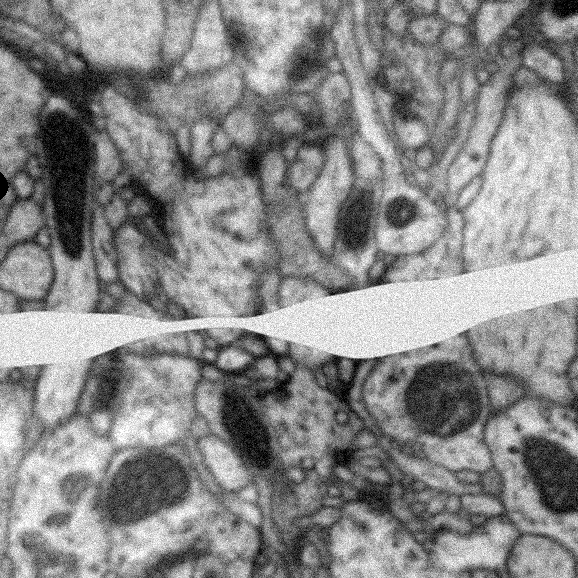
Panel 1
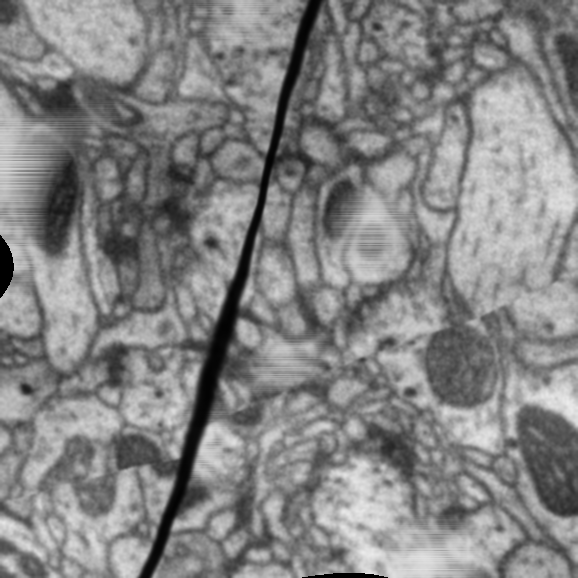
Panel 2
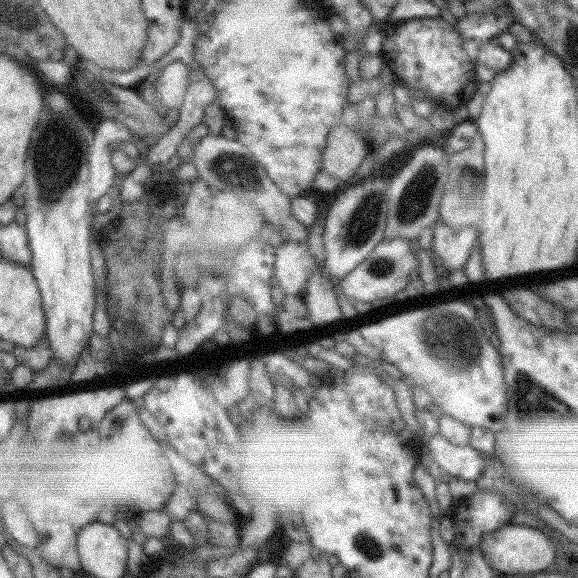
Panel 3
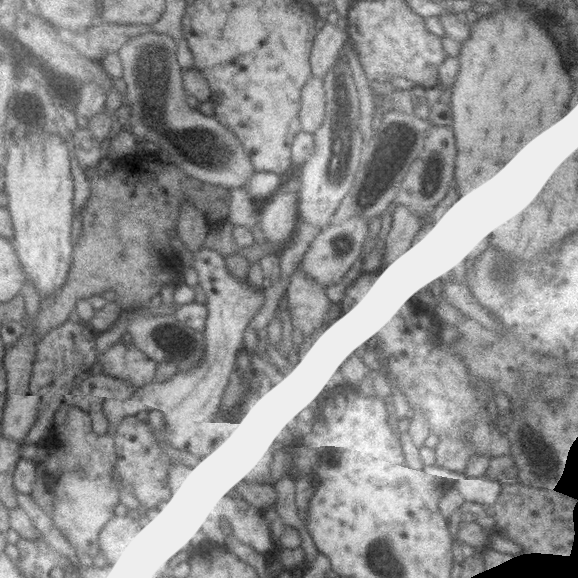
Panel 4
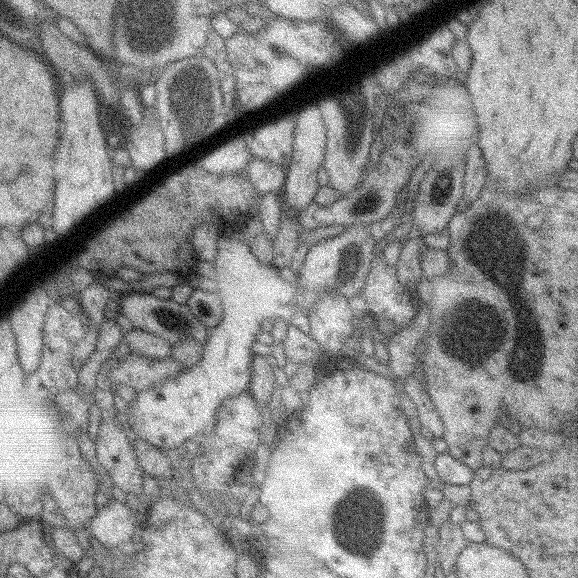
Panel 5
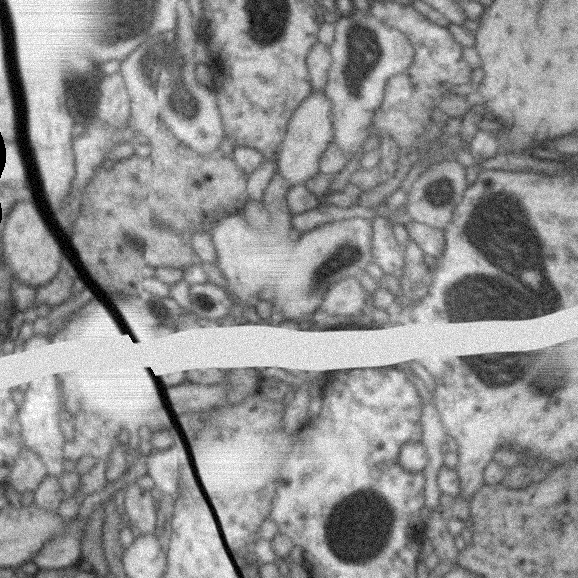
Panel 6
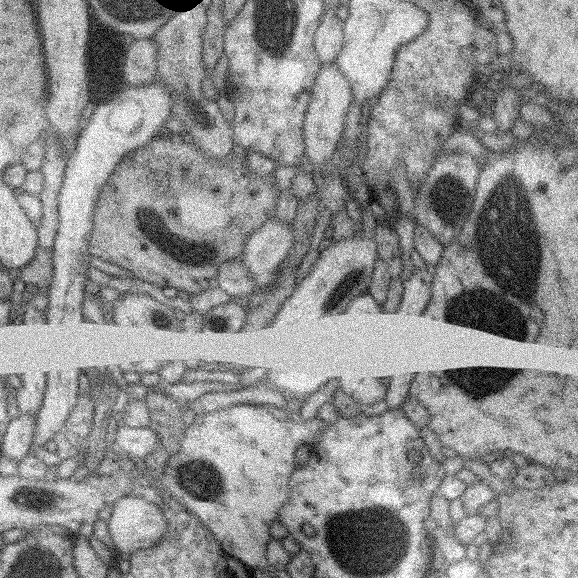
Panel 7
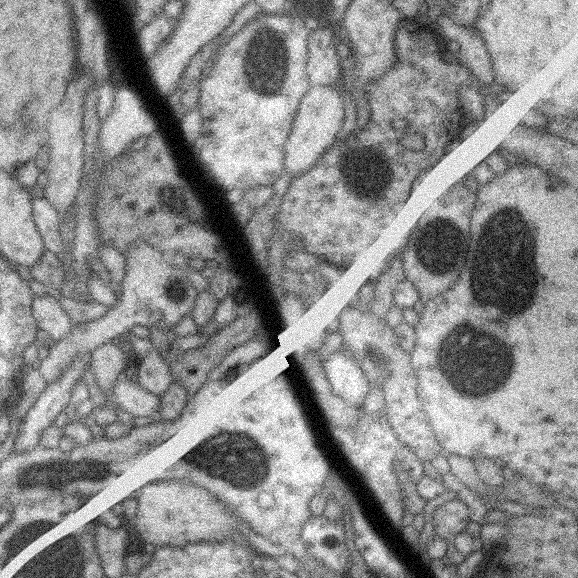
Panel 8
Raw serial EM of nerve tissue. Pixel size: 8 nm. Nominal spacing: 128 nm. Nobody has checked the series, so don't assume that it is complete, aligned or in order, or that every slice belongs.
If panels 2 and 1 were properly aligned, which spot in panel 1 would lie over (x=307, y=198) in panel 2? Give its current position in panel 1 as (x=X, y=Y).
(x=327, y=194)

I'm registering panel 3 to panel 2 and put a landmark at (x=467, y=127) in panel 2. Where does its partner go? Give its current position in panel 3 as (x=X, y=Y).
(x=490, y=137)

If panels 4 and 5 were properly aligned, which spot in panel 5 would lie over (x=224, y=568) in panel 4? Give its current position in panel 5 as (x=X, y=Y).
(x=188, y=543)

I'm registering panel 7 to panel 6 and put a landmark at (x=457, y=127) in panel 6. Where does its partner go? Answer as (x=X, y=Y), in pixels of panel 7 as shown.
(x=473, y=113)

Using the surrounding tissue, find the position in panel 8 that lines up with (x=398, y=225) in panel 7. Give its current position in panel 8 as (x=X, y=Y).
(x=379, y=275)

